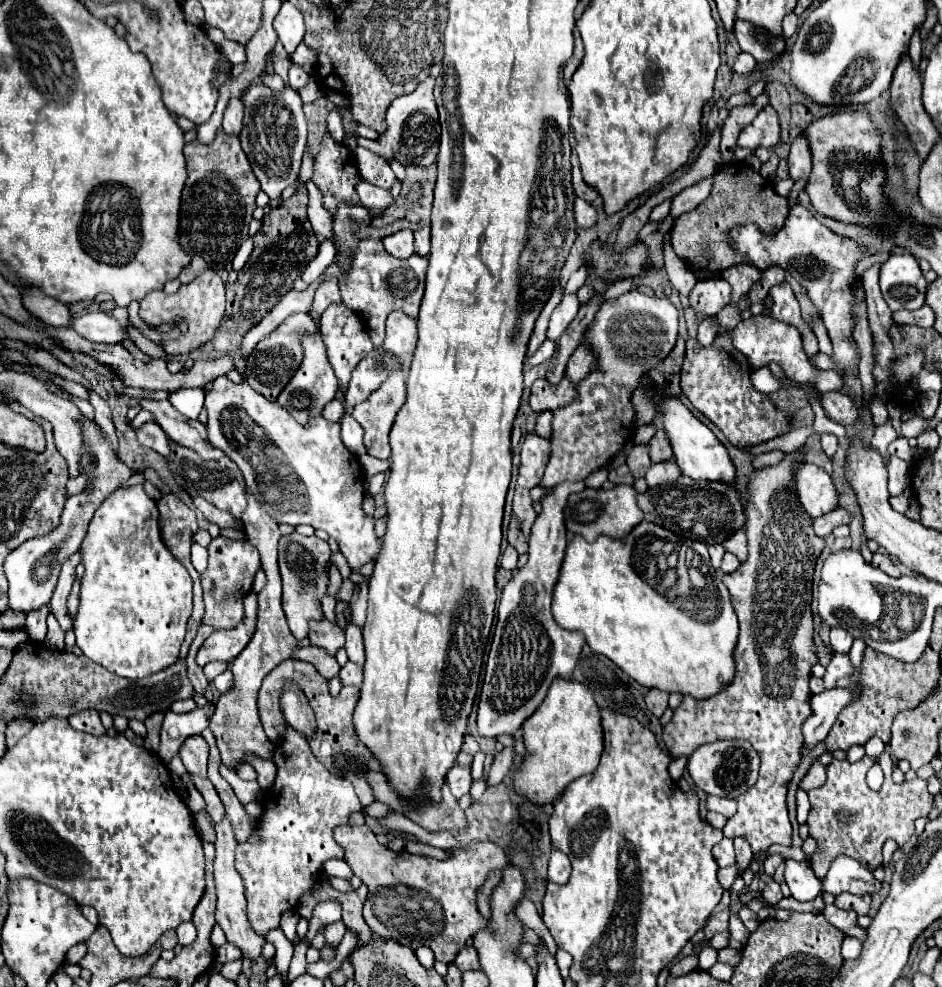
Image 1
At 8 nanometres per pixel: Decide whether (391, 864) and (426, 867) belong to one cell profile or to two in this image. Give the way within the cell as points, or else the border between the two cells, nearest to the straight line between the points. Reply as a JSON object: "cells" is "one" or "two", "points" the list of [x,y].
{"cells":"one","points":[[408,879]]}

